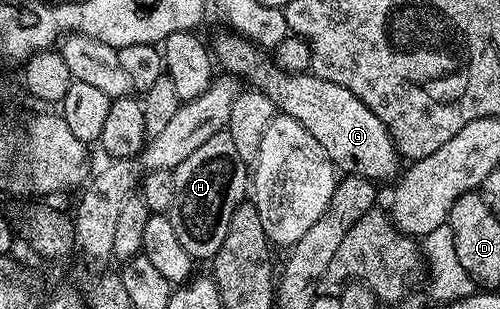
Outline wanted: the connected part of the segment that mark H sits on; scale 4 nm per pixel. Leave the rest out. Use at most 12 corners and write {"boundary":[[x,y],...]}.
{"boundary":[[230,133],[171,174],[173,231],[210,259],[248,196],[249,165]]}

